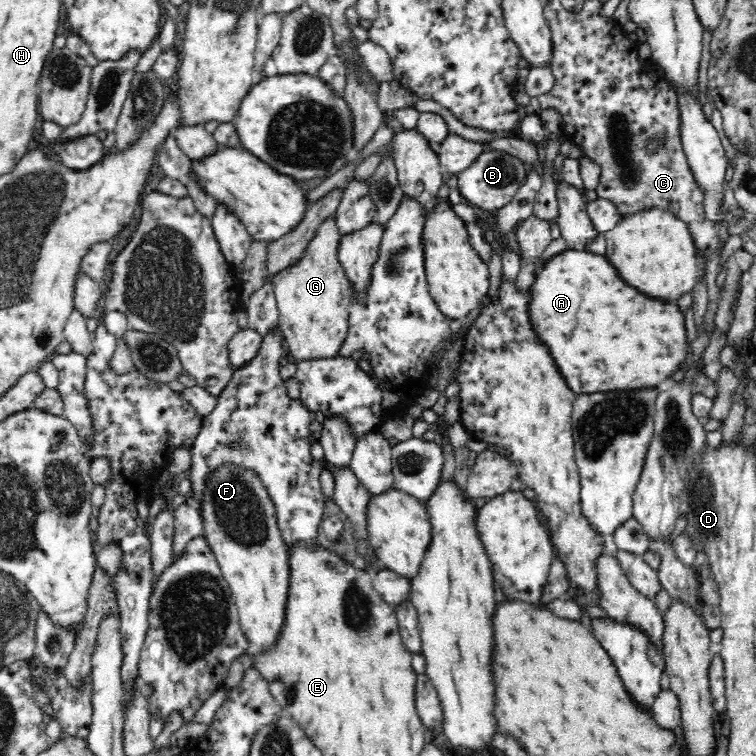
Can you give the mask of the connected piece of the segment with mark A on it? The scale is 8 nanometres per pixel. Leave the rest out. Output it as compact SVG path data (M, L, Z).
M567 249L546 261L541 272L532 288L536 294L536 306L532 306L532 310L536 310L536 330L540 330L540 334L544 334L544 342L552 346L556 364L564 370L564 378L576 394L656 388L664 380L672 378L680 370L678 366L684 366L690 352L690 340L680 306L660 298L650 298L634 286L628 286L605 256Z

